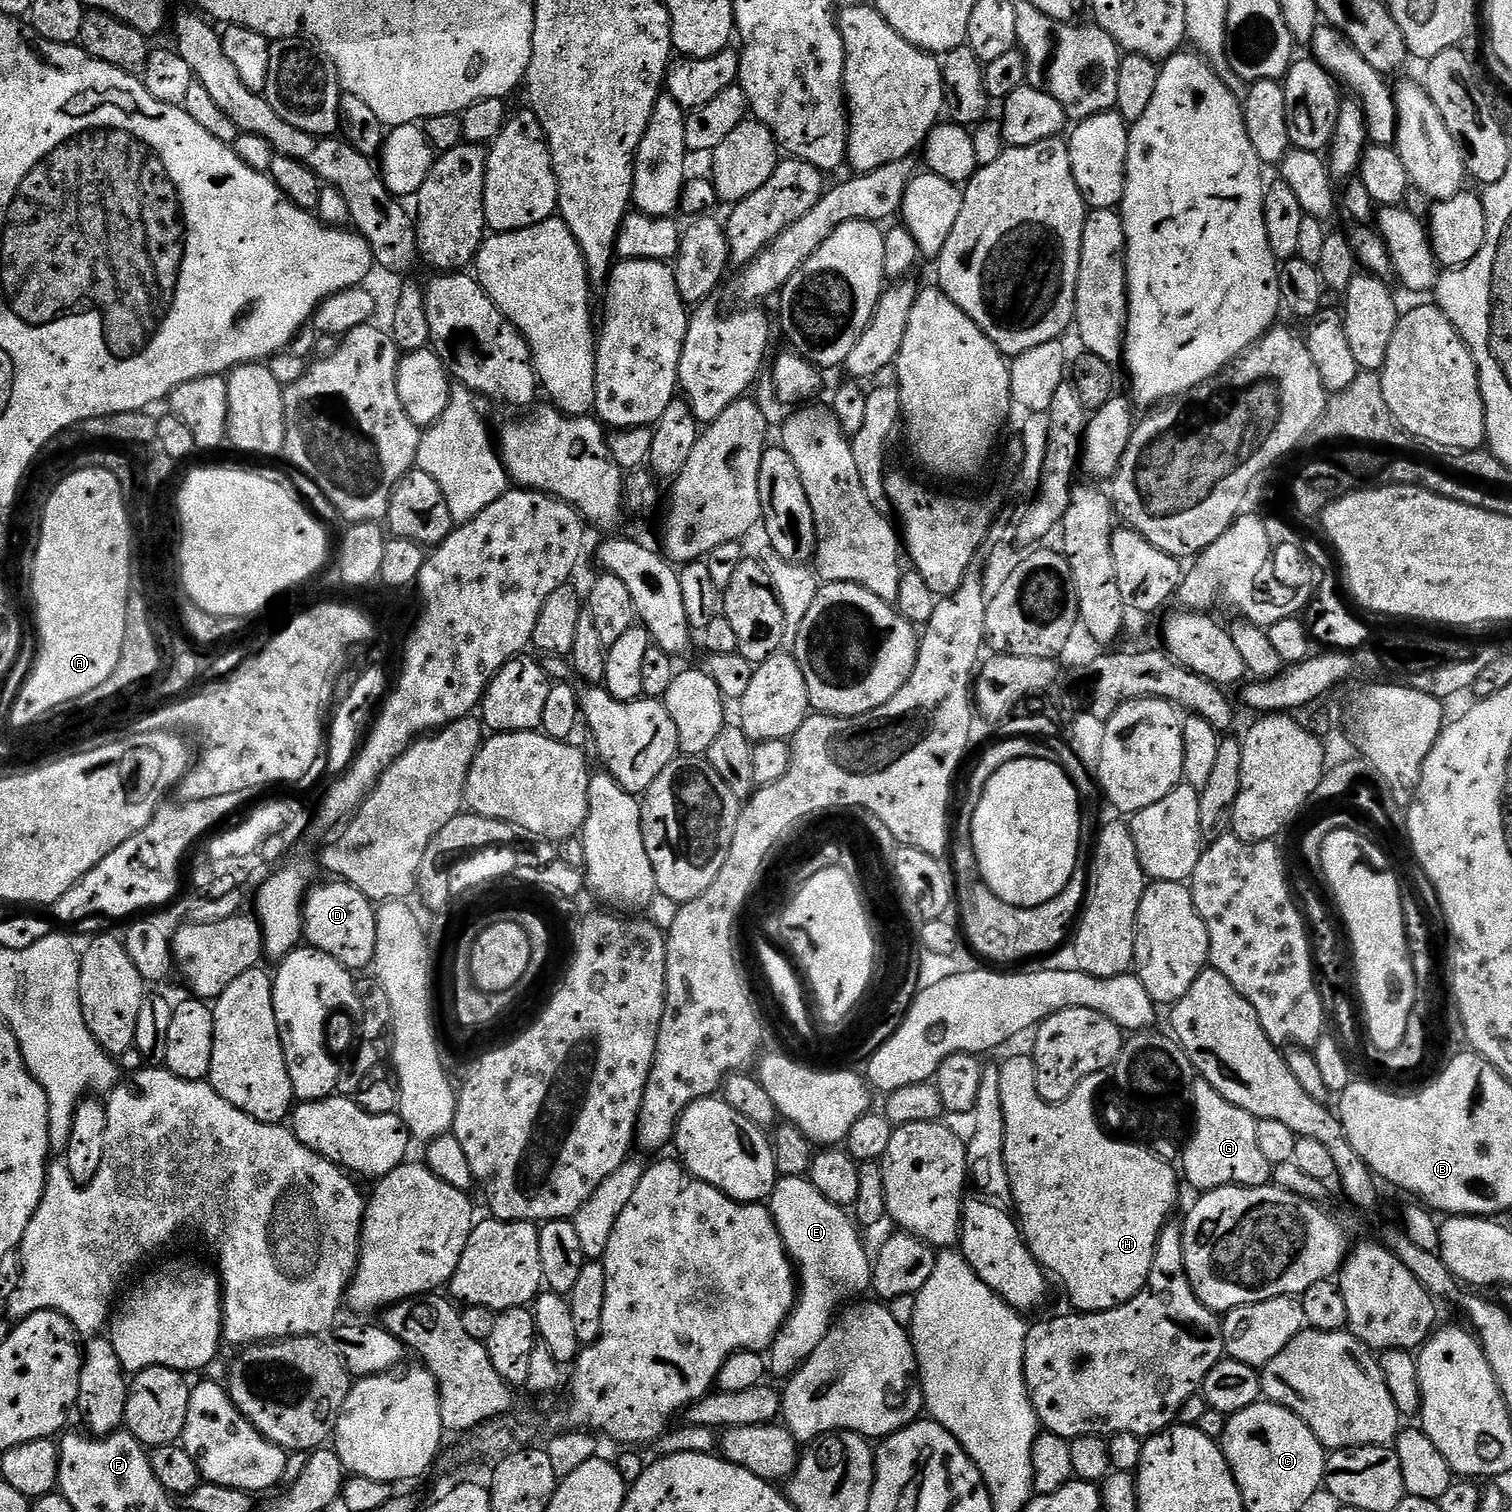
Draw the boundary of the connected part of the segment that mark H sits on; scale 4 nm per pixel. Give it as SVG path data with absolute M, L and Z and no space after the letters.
M1031 1055L1012 1056L1008 1061L1003 1061L1000 1064L1000 1073L1002 1074L1002 1110L1006 1118L1006 1150L1004 1151L1006 1154L1006 1170L1012 1187L1014 1212L1018 1217L1024 1242L1032 1252L1032 1257L1040 1263L1041 1268L1047 1270L1051 1275L1053 1272L1064 1283L1064 1288L1068 1291L1073 1306L1076 1307L1073 1309L1077 1313L1106 1312L1110 1308L1116 1308L1119 1304L1126 1303L1147 1285L1148 1275L1156 1257L1156 1243L1160 1237L1160 1232L1165 1224L1169 1223L1171 1216L1168 1215L1171 1214L1172 1207L1175 1206L1176 1199L1180 1196L1181 1181L1178 1179L1177 1169L1175 1172L1169 1161L1165 1160L1163 1156L1156 1155L1155 1151L1149 1150L1143 1143L1125 1142L1108 1132L1096 1129L1096 1124L1092 1124L1092 1104L1088 1104L1088 1100L1092 1100L1092 1087L1094 1086L1092 1076L1078 1082L1074 1094L1070 1094L1070 1098L1066 1098L1061 1104L1047 1104L1036 1093L1034 1062Z

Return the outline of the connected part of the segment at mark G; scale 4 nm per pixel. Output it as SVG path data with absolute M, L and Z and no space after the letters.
M1203 1078L1193 1079L1190 1085L1190 1108L1191 1104L1196 1111L1196 1129L1192 1132L1192 1141L1182 1148L1182 1176L1186 1184L1188 1179L1189 1186L1203 1194L1231 1184L1253 1188L1273 1179L1273 1165L1266 1162L1258 1146L1256 1117L1226 1102L1226 1098L1222 1098L1222 1094L1218 1094L1218 1090Z

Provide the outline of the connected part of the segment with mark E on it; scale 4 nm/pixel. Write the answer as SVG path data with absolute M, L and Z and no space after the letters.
M803 1176L777 1179L770 1197L770 1211L798 1273L796 1305L770 1349L771 1375L773 1372L787 1378L818 1350L818 1342L826 1338L841 1309L871 1289L873 1261L860 1241L862 1232L853 1217L827 1200L811 1180Z

